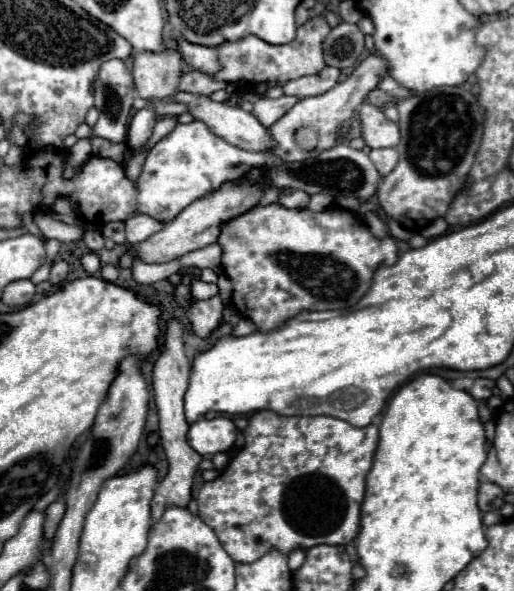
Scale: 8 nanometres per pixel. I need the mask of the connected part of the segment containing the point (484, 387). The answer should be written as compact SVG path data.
M477 378L473 388L469 390L469 394L475 398L475 400L487 400L491 394L493 394L493 388L495 388L495 380L489 380L489 378Z

